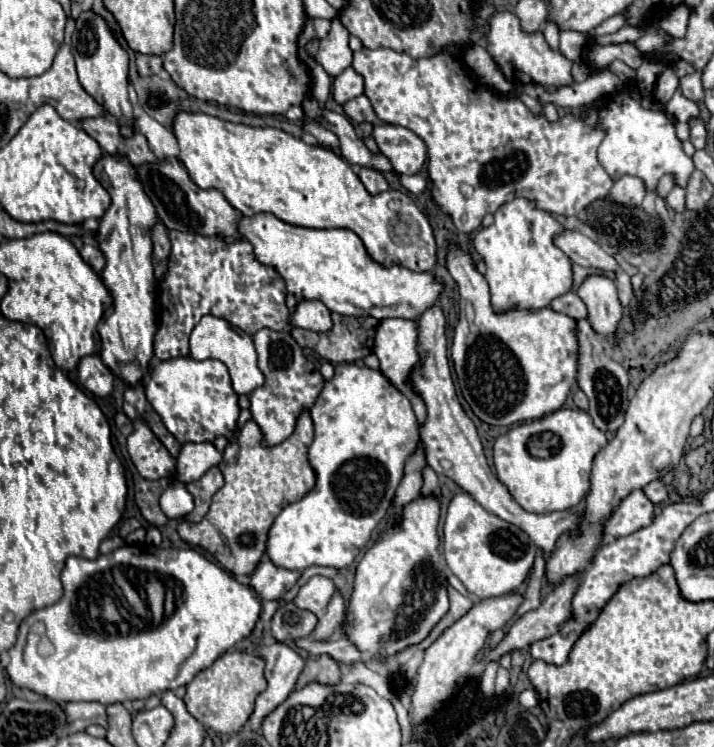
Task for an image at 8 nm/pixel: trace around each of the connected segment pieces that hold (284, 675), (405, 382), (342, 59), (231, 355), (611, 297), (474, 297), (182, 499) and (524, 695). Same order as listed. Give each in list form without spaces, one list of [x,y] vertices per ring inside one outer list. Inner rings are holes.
[[[274,643],[274,645],[262,645],[258,651],[258,657],[264,661],[264,677],[266,677],[266,689],[258,695],[254,713],[248,721],[248,725],[258,731],[262,725],[262,717],[266,713],[274,711],[294,689],[298,675],[304,669],[304,657],[284,645],[284,643]]]
[[[384,319],[378,327],[376,341],[374,341],[374,353],[380,359],[380,371],[390,379],[392,385],[396,385],[412,403],[412,409],[416,413],[418,425],[426,421],[426,405],[422,397],[412,389],[412,369],[418,365],[420,355],[418,355],[418,325],[414,319]]]
[[[338,17],[332,19],[332,29],[326,39],[320,41],[318,57],[316,61],[326,69],[330,77],[340,75],[346,67],[352,65],[352,49],[348,47],[350,33],[348,29],[340,23]]]
[[[204,315],[200,319],[200,323],[194,327],[194,331],[190,335],[190,357],[194,357],[196,361],[202,361],[202,359],[222,361],[230,371],[232,385],[238,395],[248,395],[264,383],[264,375],[258,369],[258,355],[256,355],[252,337],[248,333],[240,333],[228,321],[218,319],[214,315]]]
[[[590,275],[578,287],[580,299],[588,307],[588,321],[594,331],[612,337],[622,317],[622,305],[612,279],[604,275]]]
[[[456,245],[448,251],[448,271],[460,289],[460,319],[452,339],[452,363],[458,375],[462,395],[470,409],[488,425],[514,425],[528,419],[540,419],[546,413],[558,411],[576,383],[578,371],[578,331],[576,319],[558,313],[550,307],[540,311],[510,311],[504,315],[494,313],[490,307],[490,291],[486,279],[476,271],[472,257]]]
[[[174,481],[160,497],[160,507],[166,513],[168,519],[176,521],[180,517],[186,517],[194,509],[194,501],[190,491],[182,481]]]
[[[533,689],[524,690],[519,696],[518,700],[522,706],[529,709],[539,704],[539,695]]]

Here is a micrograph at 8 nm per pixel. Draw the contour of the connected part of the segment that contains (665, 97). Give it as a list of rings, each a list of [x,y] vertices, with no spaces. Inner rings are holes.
[[[664,69],[656,81],[656,99],[662,103],[668,103],[676,89],[678,89],[678,77],[674,75],[672,69]]]

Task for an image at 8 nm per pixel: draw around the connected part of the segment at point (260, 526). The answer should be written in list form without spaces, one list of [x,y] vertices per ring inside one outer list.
[[[302,411],[296,419],[294,433],[274,447],[264,447],[256,421],[246,421],[238,437],[222,453],[220,471],[224,475],[224,487],[214,495],[212,507],[200,523],[178,523],[180,537],[192,546],[206,549],[234,575],[250,575],[266,549],[266,537],[276,515],[286,505],[300,501],[316,483],[316,473],[308,463],[308,445],[312,439],[314,425],[308,411]]]

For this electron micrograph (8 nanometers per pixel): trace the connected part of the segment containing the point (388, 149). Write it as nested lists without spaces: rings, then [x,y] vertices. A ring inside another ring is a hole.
[[[374,125],[372,137],[378,149],[390,159],[396,173],[416,175],[426,161],[426,143],[406,127],[400,125]]]

